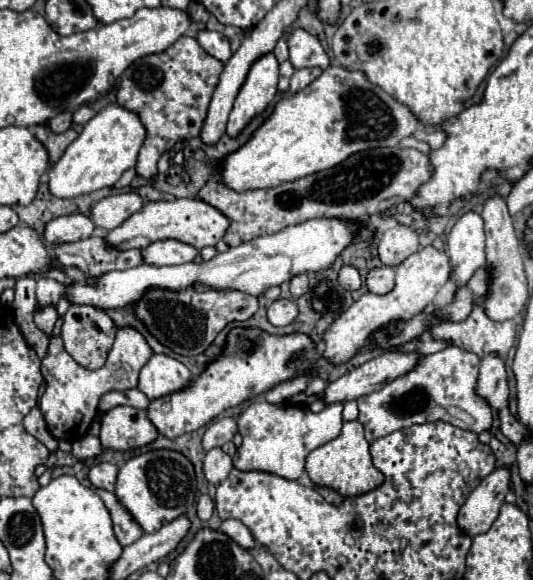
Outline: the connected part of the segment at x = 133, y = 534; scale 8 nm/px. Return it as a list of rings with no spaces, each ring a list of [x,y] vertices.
[[[91,485],[91,489],[103,499],[105,507],[109,509],[111,519],[113,519],[113,531],[115,531],[117,541],[119,541],[123,547],[127,547],[127,545],[131,545],[133,541],[137,541],[137,539],[143,535],[143,531],[141,531],[141,527],[133,521],[133,517],[129,515],[129,511],[119,503],[119,499],[115,497],[115,493],[105,491],[105,489],[97,489],[97,487],[93,487],[93,485]]]

